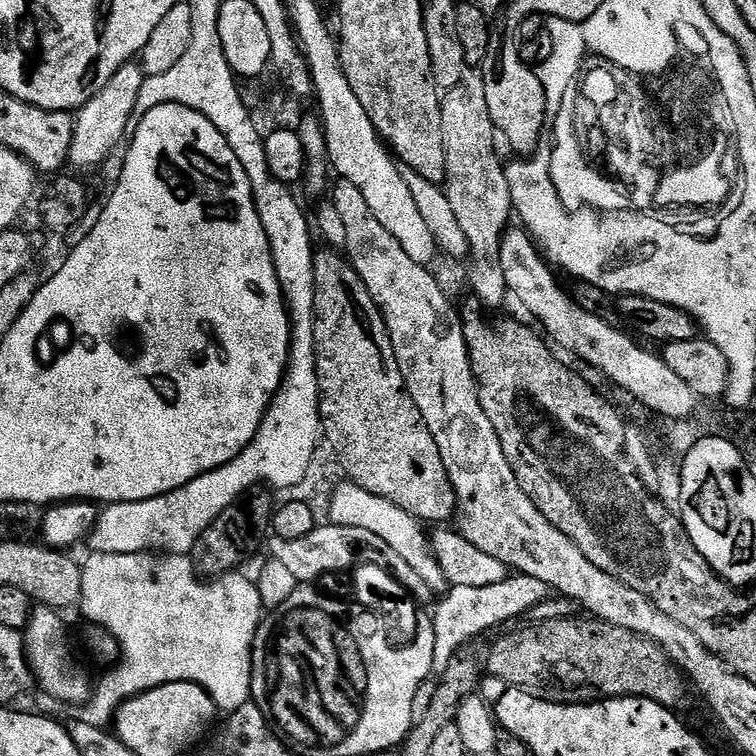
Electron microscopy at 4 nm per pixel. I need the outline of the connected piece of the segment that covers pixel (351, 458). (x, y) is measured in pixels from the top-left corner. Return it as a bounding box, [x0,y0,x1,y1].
[314,250,457,525]

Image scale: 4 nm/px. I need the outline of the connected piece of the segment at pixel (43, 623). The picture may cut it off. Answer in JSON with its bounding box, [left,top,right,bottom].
[22,607,94,706]

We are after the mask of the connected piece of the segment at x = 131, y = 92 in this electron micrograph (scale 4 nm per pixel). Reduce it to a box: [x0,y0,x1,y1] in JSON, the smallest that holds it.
[68,63,144,170]

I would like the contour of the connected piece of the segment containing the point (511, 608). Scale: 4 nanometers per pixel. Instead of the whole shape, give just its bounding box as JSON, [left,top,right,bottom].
[432,575,552,676]

